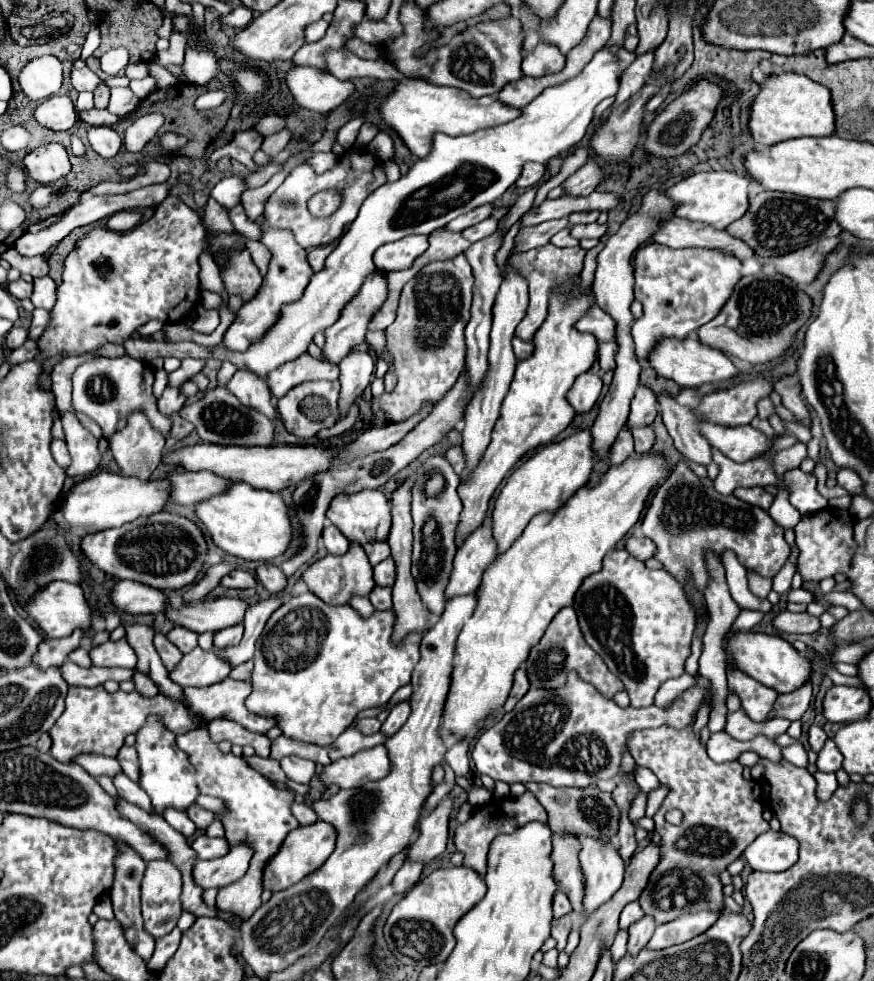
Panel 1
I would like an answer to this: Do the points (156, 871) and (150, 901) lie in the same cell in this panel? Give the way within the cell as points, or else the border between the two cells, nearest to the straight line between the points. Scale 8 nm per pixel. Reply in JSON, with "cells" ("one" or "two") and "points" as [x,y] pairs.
{"cells":"one","points":[[151,886]]}

